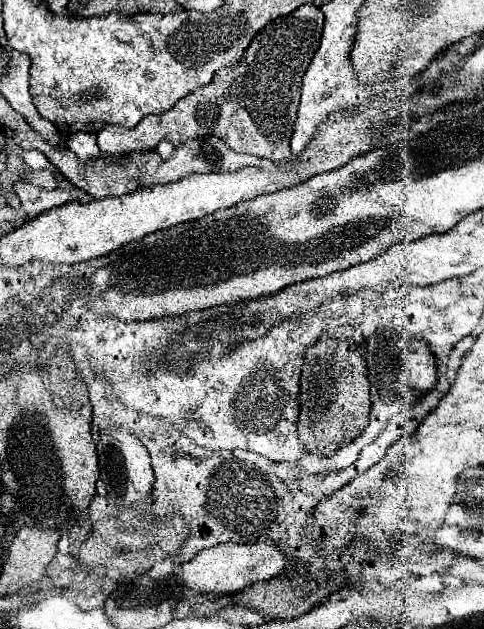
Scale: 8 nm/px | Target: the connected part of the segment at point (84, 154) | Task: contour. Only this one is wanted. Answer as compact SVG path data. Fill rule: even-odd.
M85 132L71 134L67 138L67 148L75 152L79 162L83 162L85 166L93 166L95 160L101 156L101 150L95 142L95 134L85 134Z

